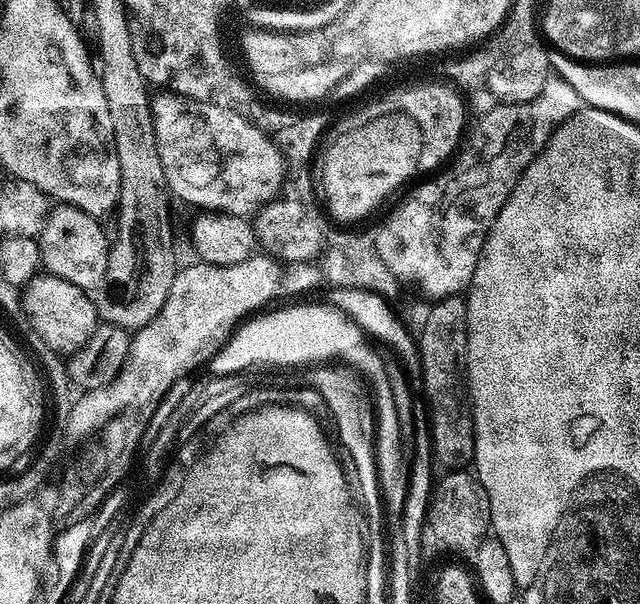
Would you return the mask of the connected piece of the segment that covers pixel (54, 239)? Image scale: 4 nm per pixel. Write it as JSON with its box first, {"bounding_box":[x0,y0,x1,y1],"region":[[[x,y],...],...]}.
{"bounding_box":[38,204,110,290],"region":[[[69,204],[53,207],[44,217],[38,243],[43,271],[85,290],[99,289],[106,274],[110,242],[104,233],[105,225],[97,217],[86,214]]]}

